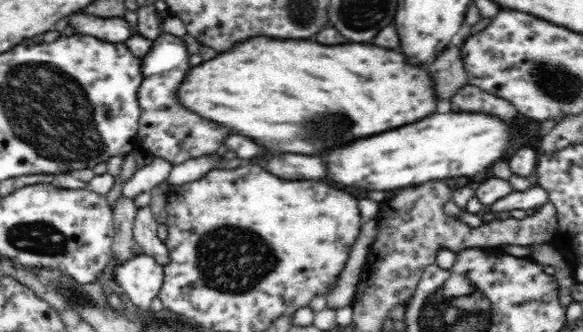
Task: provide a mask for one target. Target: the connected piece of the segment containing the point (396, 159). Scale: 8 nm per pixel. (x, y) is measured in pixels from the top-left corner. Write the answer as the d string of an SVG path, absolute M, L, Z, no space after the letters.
M436 112L416 124L356 140L352 146L348 146L348 150L328 150L328 154L324 154L328 166L326 178L330 182L348 186L348 190L357 193L362 190L384 192L453 176L470 179L482 177L486 168L500 160L500 156L512 144L512 126L504 124L506 119L491 113L458 112L460 114Z

